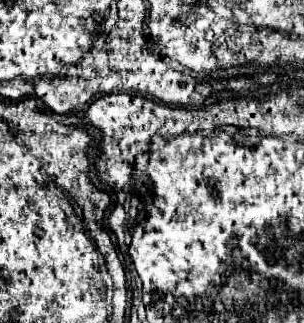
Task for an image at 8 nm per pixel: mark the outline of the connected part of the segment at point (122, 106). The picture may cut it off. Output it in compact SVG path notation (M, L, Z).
M130 94L102 96L88 108L86 122L104 132L104 140L100 140L102 154L94 162L104 182L112 184L116 190L122 190L122 182L128 182L130 174L134 172L136 156L146 154L150 150L154 136L158 134L168 136L168 128L166 128L168 122L160 122L158 116L168 116L168 105L149 100L144 96L130 96Z

